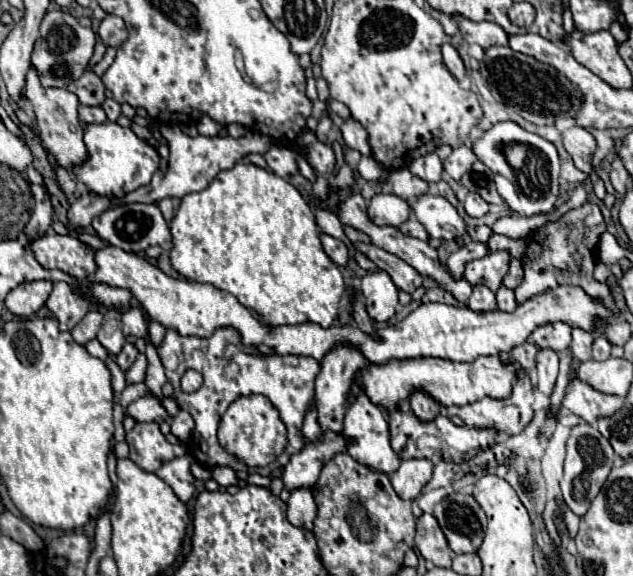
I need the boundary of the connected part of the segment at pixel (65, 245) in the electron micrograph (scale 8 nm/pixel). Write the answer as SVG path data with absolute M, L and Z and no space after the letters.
M48 232L30 244L34 258L44 268L58 268L74 278L92 276L94 266L94 250L80 242L76 236L60 236L56 232Z

